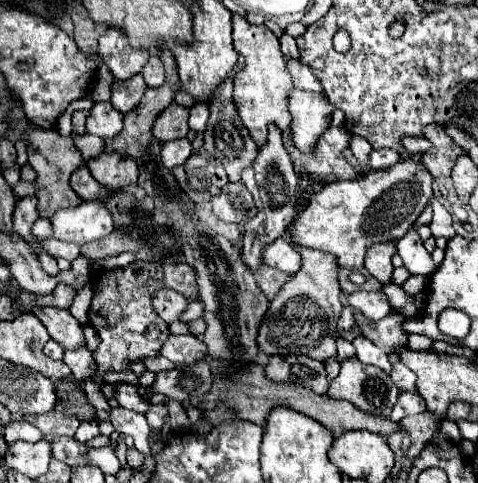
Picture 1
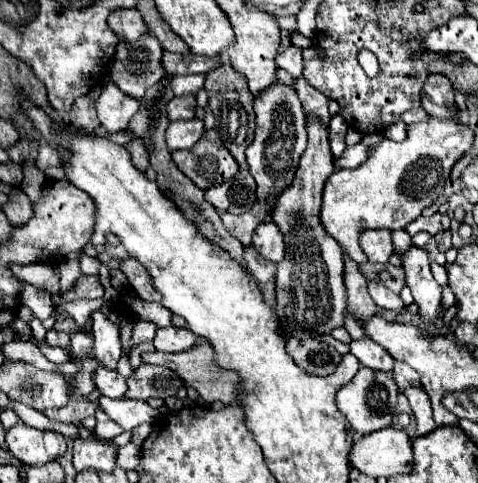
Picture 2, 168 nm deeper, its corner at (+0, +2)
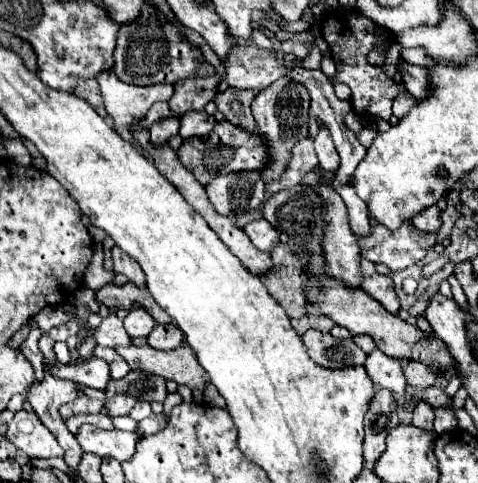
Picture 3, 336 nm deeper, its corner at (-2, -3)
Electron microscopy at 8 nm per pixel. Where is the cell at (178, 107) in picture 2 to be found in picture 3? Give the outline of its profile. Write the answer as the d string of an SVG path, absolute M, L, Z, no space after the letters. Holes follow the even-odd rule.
M218 76L208 78L186 78L184 82L176 82L176 92L170 98L168 106L174 118L182 118L188 110L204 110L204 106L216 96Z

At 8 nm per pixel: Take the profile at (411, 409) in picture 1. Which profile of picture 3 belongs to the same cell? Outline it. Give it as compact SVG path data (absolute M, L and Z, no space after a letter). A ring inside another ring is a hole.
M420 402L414 410L414 418L412 418L414 426L420 426L422 430L432 432L434 430L434 408L428 406L428 402Z

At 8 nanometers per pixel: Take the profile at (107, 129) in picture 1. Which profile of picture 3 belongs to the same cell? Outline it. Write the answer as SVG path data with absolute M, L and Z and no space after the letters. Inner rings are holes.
M106 70L98 78L102 90L102 102L106 112L114 120L114 130L120 136L128 136L128 128L132 122L142 120L148 108L158 100L170 100L174 94L174 86L128 86L120 82L112 70Z

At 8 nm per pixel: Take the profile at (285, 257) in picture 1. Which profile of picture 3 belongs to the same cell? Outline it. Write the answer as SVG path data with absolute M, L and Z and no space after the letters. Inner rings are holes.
M264 218L246 224L244 232L248 234L248 238L252 240L252 244L258 250L272 252L276 248L276 244L278 244L278 232L272 226L268 226L268 222L264 222Z

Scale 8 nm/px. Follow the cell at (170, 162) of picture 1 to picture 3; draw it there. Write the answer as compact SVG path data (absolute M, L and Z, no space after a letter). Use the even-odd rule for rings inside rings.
M188 112L184 118L180 118L180 130L178 134L186 140L192 136L204 136L210 134L214 128L214 118L208 116L206 112Z

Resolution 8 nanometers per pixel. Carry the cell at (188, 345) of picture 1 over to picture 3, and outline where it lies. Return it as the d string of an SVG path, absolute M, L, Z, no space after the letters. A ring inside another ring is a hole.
M174 322L156 324L154 330L148 334L148 344L156 350L174 350L184 344L184 334ZM158 340L168 340L168 342L158 342Z

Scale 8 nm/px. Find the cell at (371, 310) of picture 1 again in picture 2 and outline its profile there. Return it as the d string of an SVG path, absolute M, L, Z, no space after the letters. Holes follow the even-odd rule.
M370 281L368 283L368 293L370 297L374 299L374 303L382 309L392 309L392 311L402 311L404 309L404 303L400 299L400 295L392 293L390 289L386 289L382 283L378 281Z

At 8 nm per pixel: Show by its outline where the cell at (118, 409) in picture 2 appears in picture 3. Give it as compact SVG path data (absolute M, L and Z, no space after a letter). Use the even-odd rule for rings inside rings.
M138 402L132 410L130 410L130 418L132 420L136 420L136 422L140 422L140 420L144 420L144 418L148 418L152 414L152 410L150 410L150 404L148 402Z

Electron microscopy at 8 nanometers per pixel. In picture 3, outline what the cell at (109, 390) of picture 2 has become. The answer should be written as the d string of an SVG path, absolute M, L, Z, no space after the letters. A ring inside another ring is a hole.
M92 358L86 364L70 364L70 366L56 364L54 368L50 368L50 374L58 376L58 378L68 378L68 380L80 382L94 390L106 390L106 384L110 380L110 368L100 358Z

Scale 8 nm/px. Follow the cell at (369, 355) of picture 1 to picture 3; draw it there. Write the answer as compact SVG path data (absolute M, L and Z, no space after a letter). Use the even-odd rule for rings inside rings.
M378 348L374 352L368 354L368 360L364 364L368 376L372 378L372 382L376 386L388 388L392 390L396 396L402 396L406 390L406 380L402 374L402 366L400 360L390 358L386 354L382 354Z

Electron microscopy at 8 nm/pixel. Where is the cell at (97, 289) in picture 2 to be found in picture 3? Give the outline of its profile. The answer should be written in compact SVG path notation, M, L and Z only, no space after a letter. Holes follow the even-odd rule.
M128 282L126 286L116 286L116 284L102 286L94 292L94 298L96 298L98 304L104 304L108 308L120 306L124 310L130 310L130 304L138 302L152 314L152 318L158 324L168 324L170 322L168 314L164 314L164 310L160 310L160 306L156 306L156 302L152 302L152 294L148 294L148 290L136 288L132 282Z

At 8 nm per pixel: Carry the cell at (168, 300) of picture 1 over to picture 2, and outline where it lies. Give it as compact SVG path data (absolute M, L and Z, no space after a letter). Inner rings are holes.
M124 259L120 263L120 271L128 277L128 283L132 285L132 289L144 299L144 301L160 301L160 293L150 285L150 277L146 273L146 269L142 269L142 265L138 265L138 261L134 259Z

